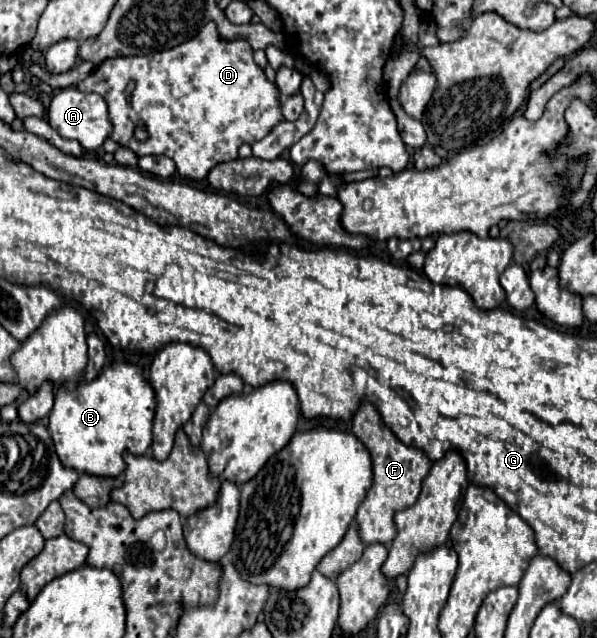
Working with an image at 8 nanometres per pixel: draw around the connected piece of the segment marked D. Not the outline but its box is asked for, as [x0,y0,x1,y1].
[76,23,284,179]

